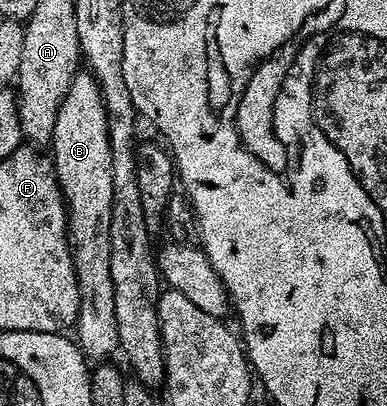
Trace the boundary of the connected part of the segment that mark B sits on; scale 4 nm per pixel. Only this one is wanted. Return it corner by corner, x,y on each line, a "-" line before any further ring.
78,70
77,76
63,97
59,117
51,140
51,158
57,174
57,183
65,197
69,217
69,245
73,252
73,264
77,270
77,284
81,294
81,308
75,324
75,342
90,360
105,359
118,350
117,322
115,321
115,293
111,281
111,205
112,205
112,149
108,135
108,111
104,105
100,85
88,70

